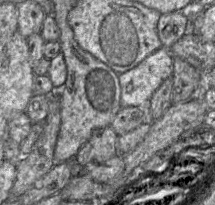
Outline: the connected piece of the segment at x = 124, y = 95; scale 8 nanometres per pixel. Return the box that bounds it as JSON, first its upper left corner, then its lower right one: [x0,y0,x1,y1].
[118,47,174,107]

